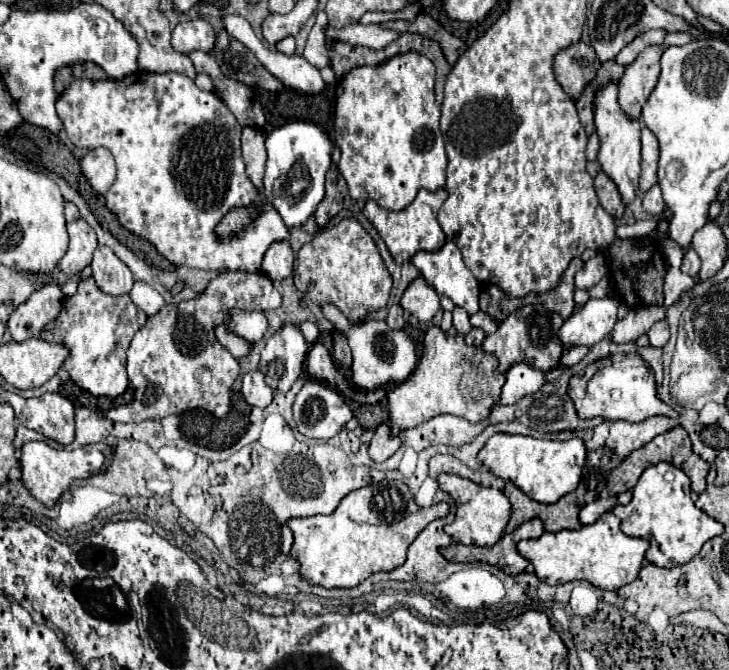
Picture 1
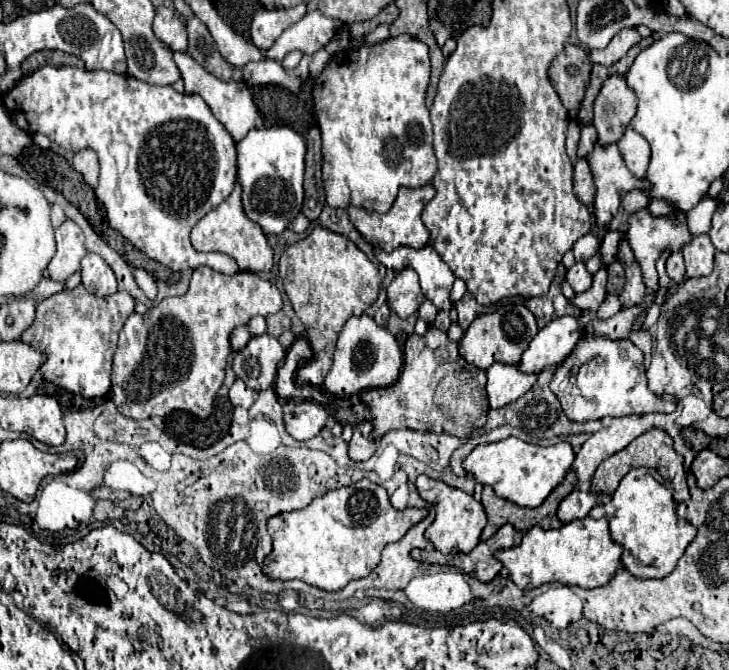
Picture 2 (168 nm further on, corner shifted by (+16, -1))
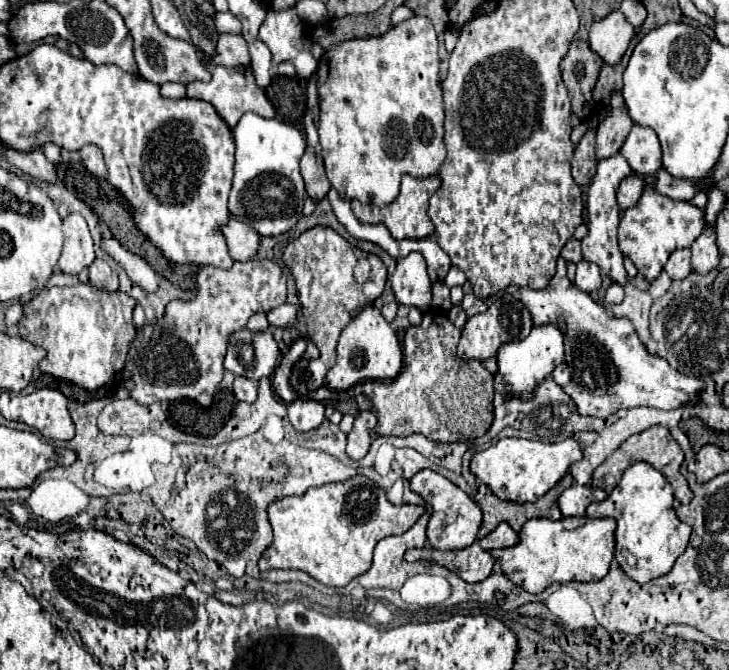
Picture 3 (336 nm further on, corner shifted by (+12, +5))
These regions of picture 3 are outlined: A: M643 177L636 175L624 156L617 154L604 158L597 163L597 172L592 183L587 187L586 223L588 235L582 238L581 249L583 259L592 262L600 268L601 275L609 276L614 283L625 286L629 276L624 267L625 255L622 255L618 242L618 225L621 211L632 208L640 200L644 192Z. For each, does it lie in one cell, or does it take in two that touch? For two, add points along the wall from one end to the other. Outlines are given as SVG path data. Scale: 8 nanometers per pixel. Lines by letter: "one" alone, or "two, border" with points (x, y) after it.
A: two, border (635, 175), (627, 176), (616, 189), (616, 202), (621, 210)

